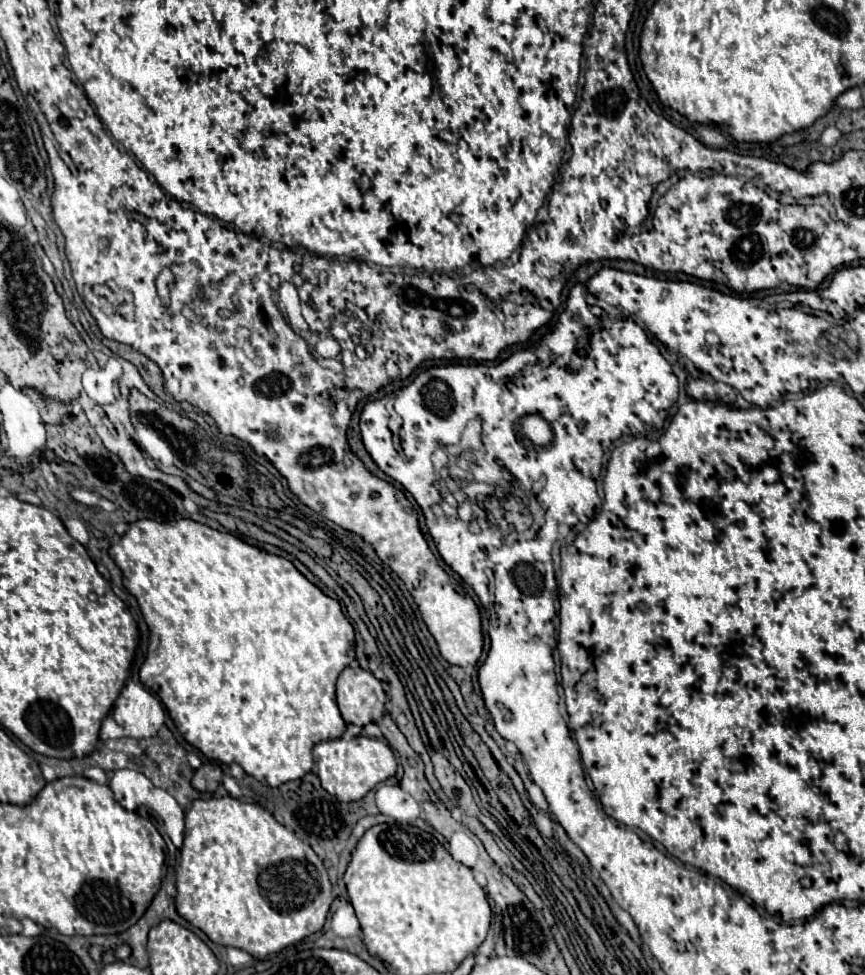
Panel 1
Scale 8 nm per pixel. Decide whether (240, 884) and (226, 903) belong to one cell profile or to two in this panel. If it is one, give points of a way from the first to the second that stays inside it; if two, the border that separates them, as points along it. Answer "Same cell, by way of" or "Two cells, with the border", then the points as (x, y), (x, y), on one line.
Same cell, by way of (236, 893)

